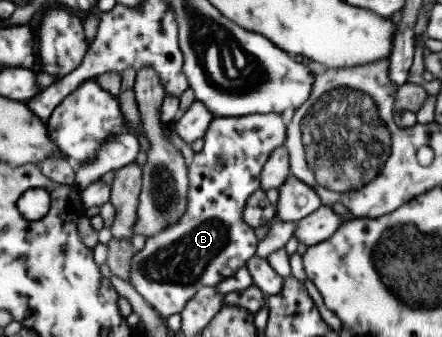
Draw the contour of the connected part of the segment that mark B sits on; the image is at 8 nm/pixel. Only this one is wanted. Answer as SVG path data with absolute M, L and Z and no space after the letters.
M280 113L213 117L202 139L202 148L199 152L194 152L192 162L187 167L189 184L185 212L176 223L167 225L155 235L146 237L142 250L136 250L130 260L128 283L162 319L173 313L179 313L199 287L214 288L217 283L232 276L255 255L256 236L254 230L242 219L242 210L247 197L259 188L259 173L270 152L275 147L283 145L285 126Z

